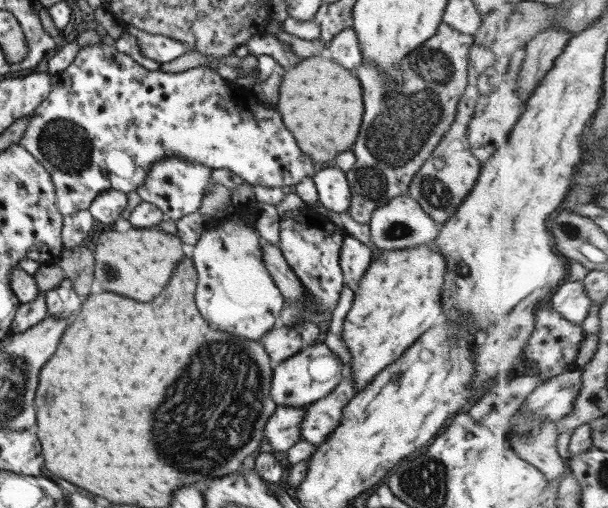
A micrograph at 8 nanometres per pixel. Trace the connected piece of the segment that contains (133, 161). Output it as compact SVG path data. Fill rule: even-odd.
M93 44L79 48L74 61L58 72L52 83L50 93L36 106L36 109L28 116L28 125L22 131L22 137L17 142L20 146L24 147L30 155L44 167L44 171L48 172L52 185L54 185L54 206L62 216L71 215L76 210L84 210L90 206L90 202L99 195L99 193L106 192L107 190L116 190L122 193L130 193L136 191L139 185L142 185L144 177L148 175L148 169L160 161L162 157L182 157L184 161L192 161L209 167L210 169L226 168L232 171L248 182L250 185L259 185L262 187L279 187L285 190L291 190L293 185L304 177L312 177L314 175L313 161L304 155L292 135L286 131L286 127L280 121L280 115L275 108L264 109L264 106L255 97L253 90L246 90L232 82L222 79L216 71L212 71L205 66L198 66L187 69L178 73L162 72L159 69L148 71L144 67L140 67L129 55L120 53L113 45L106 44Z

